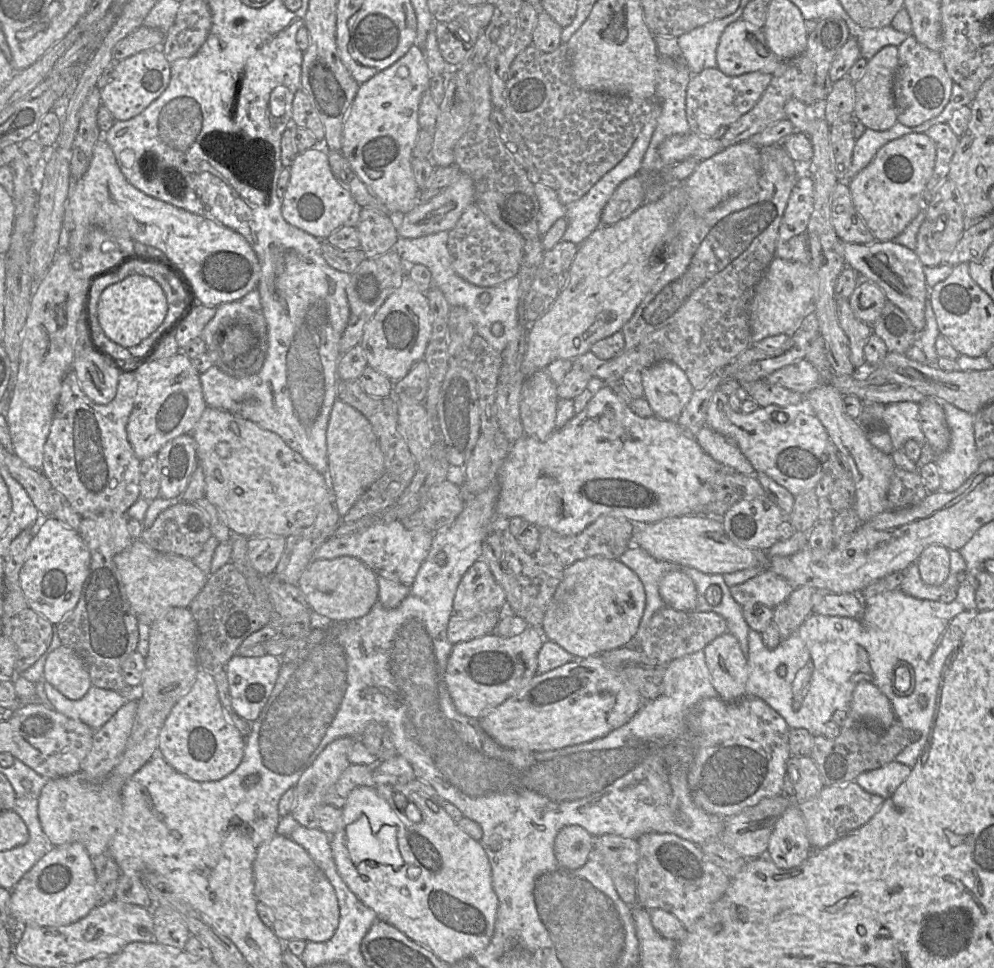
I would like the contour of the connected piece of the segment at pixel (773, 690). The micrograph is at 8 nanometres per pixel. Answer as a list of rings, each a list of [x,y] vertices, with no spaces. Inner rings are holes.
[[[631,545],[619,558],[619,561],[632,570],[640,579],[646,597],[644,613],[635,639],[629,648],[637,648],[639,638],[642,638],[653,614],[665,606],[659,593],[661,579],[671,571],[681,571],[694,582],[698,598],[694,611],[714,612],[722,616],[727,623],[728,632],[738,640],[747,658],[748,680],[745,696],[762,699],[776,711],[786,722],[790,730],[805,729],[813,737],[822,736],[825,725],[831,721],[834,712],[849,711],[852,694],[857,684],[867,681],[875,685],[890,701],[896,720],[900,721],[909,731],[910,744],[906,746],[894,759],[912,768],[927,741],[929,727],[935,707],[935,697],[939,678],[943,666],[960,644],[968,625],[978,613],[975,601],[975,588],[970,581],[963,579],[957,588],[957,597],[950,603],[923,600],[909,596],[900,589],[886,591],[872,596],[864,601],[864,611],[860,620],[842,616],[825,616],[812,613],[801,626],[773,650],[768,649],[761,638],[761,634],[751,629],[742,613],[741,606],[733,599],[731,587],[744,583],[748,579],[760,574],[764,567],[752,567],[728,574],[706,574],[695,568],[683,566],[668,561],[659,561],[649,555],[642,548]],[[710,586],[718,586],[722,591],[721,603],[717,606],[708,604],[706,591]]]

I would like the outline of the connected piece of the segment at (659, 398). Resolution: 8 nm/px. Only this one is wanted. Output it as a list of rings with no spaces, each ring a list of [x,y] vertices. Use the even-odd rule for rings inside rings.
[[[660,361],[640,373],[643,397],[654,416],[676,420],[695,390],[685,372],[671,361]]]

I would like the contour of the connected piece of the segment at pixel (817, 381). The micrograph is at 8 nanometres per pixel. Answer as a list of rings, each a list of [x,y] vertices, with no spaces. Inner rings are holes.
[[[804,358],[776,370],[766,378],[766,381],[807,395],[822,384],[822,377],[817,369]]]

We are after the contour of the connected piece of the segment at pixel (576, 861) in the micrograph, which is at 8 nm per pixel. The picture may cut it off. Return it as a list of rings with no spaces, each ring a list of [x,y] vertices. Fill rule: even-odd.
[[[567,825],[556,835],[555,856],[566,869],[576,870],[589,859],[593,849],[593,836],[579,825]]]

